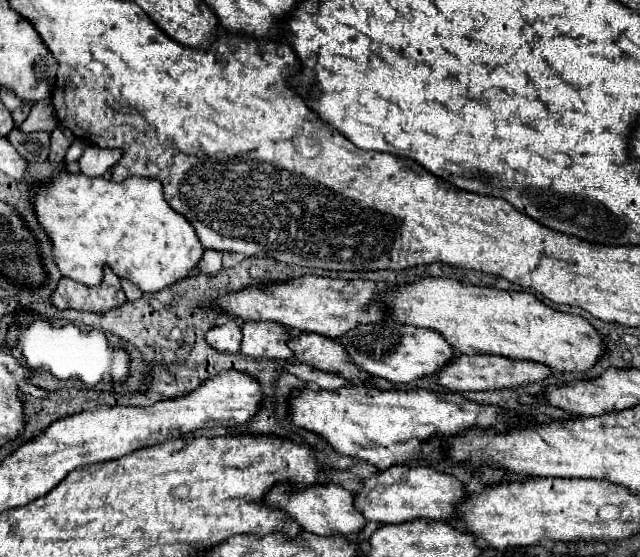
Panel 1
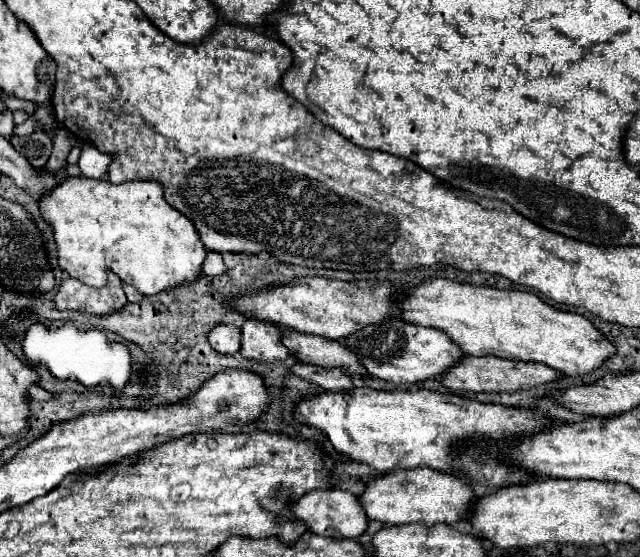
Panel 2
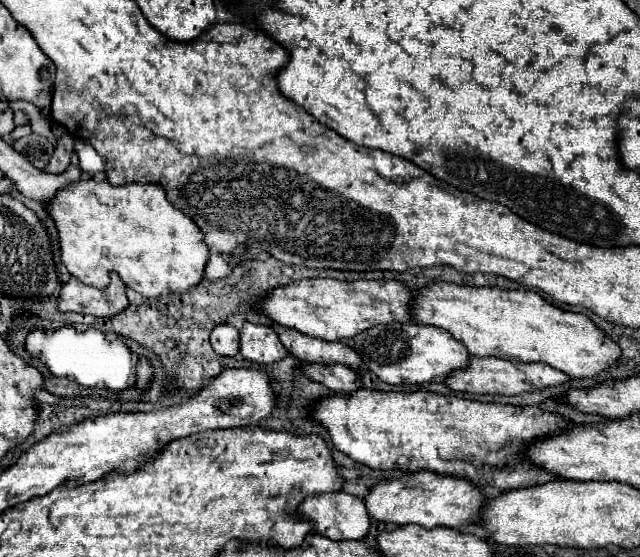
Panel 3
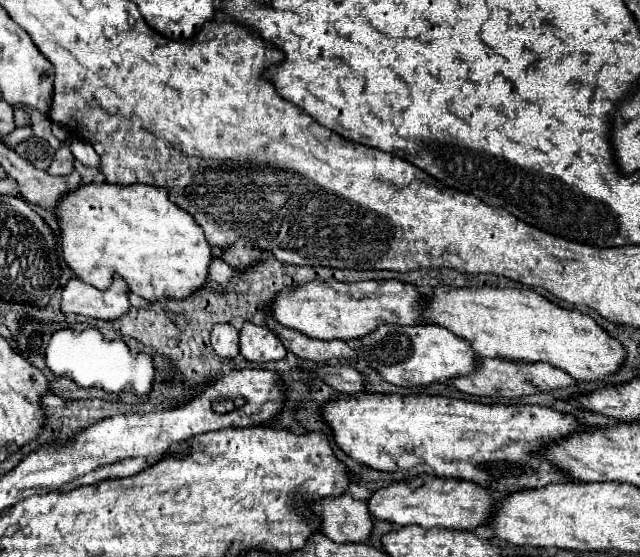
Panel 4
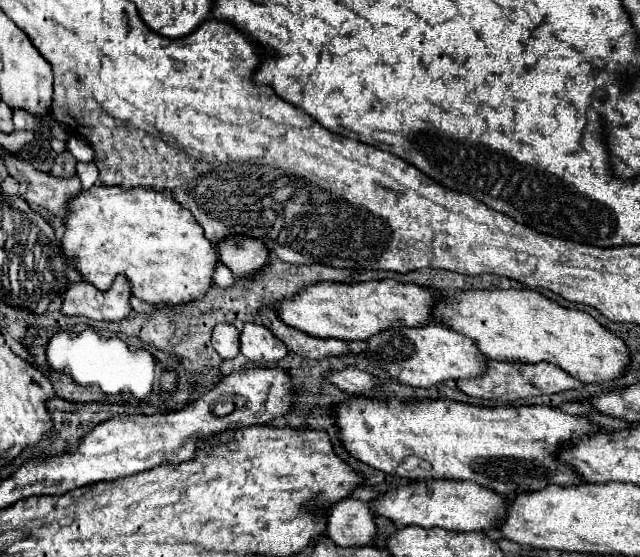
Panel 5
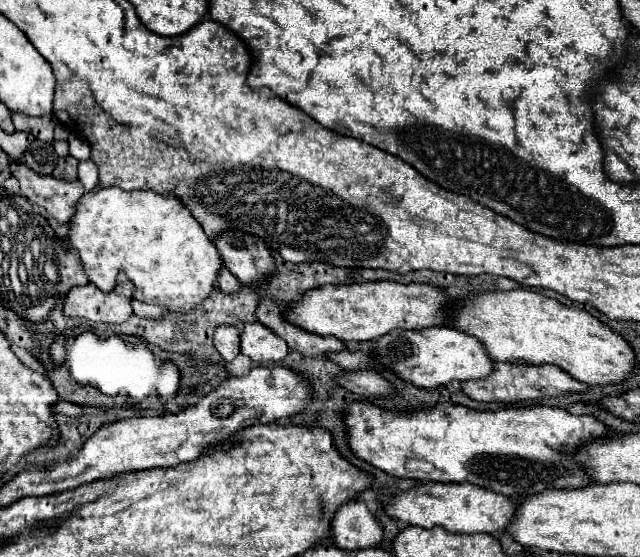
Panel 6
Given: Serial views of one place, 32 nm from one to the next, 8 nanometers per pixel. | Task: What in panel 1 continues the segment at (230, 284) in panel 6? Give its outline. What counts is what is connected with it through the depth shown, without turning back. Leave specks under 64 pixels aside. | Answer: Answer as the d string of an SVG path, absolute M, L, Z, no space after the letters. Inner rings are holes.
M204 250L204 256L198 262L198 270L206 274L216 274L222 270L222 254L216 250Z

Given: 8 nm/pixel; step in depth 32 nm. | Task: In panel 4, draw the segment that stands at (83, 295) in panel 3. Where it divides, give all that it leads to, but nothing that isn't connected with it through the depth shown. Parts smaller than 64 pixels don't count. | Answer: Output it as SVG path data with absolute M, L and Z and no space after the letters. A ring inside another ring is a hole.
M120 276L112 278L108 290L98 290L94 286L84 284L78 278L70 278L70 282L62 290L60 310L64 314L82 314L90 318L116 320L130 308L128 302L128 286Z

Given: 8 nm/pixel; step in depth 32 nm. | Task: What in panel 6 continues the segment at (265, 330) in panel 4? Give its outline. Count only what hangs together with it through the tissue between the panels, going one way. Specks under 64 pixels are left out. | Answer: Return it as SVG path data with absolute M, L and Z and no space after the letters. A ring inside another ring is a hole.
M260 322L244 324L240 342L242 342L240 352L246 354L256 364L278 362L284 360L288 354L288 346L284 344L284 340L274 336L274 332Z

